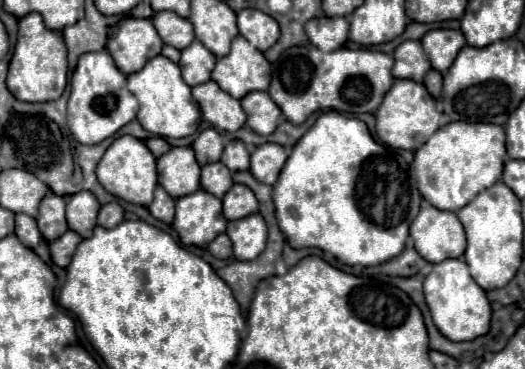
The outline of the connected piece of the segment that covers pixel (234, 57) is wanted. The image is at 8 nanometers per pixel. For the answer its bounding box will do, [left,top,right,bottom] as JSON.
[212,35,272,99]

